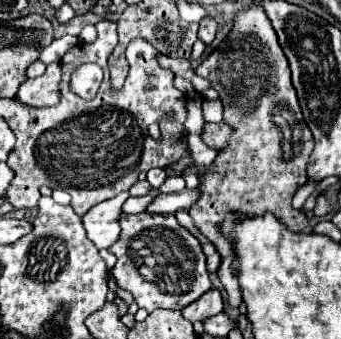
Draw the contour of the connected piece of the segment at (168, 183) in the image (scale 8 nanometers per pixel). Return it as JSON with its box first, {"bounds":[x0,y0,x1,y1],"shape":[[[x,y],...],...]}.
{"bounds":[159,176,185,192],"shape":[[[169,176],[159,190],[161,192],[181,192],[183,188],[185,188],[185,180],[181,176]]]}

